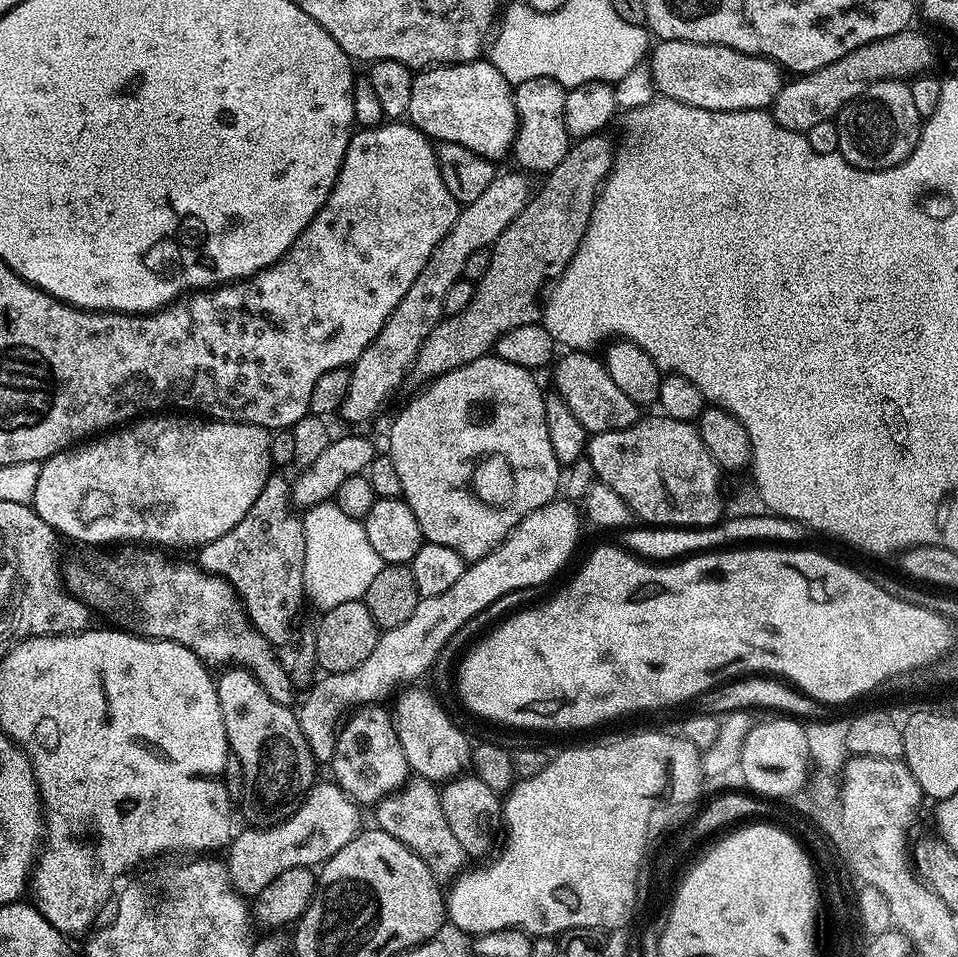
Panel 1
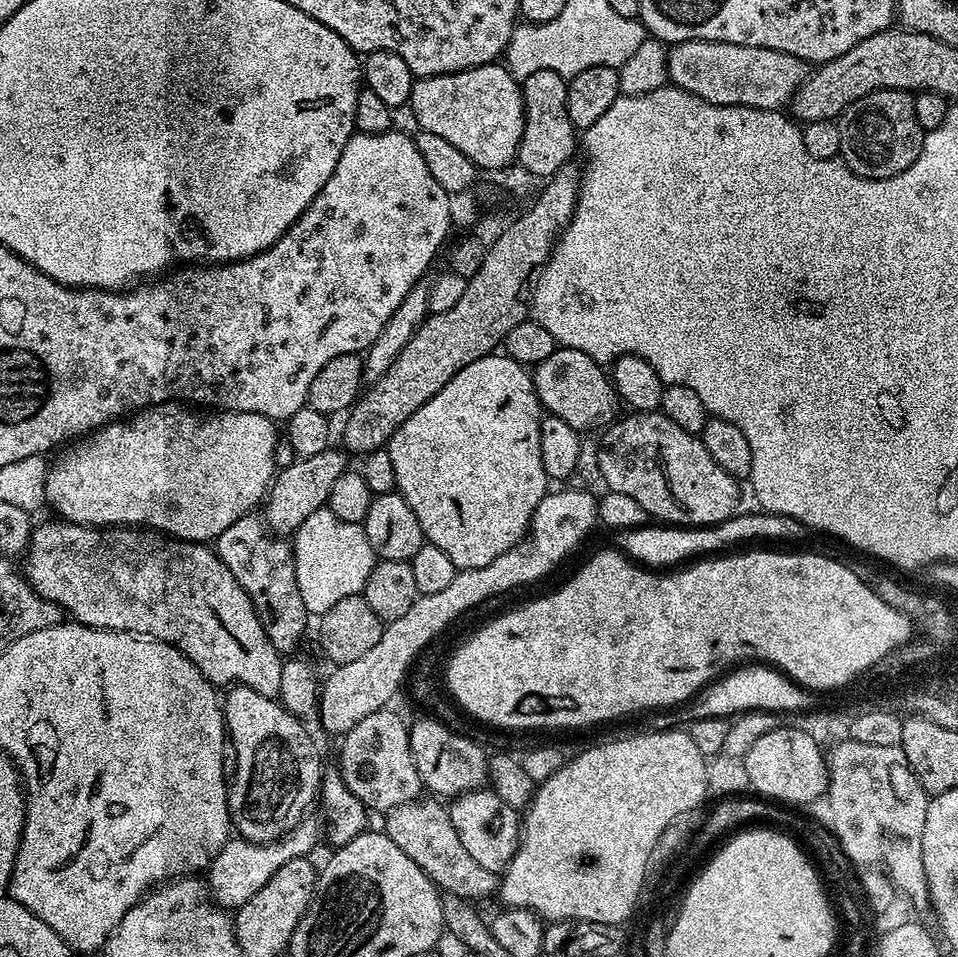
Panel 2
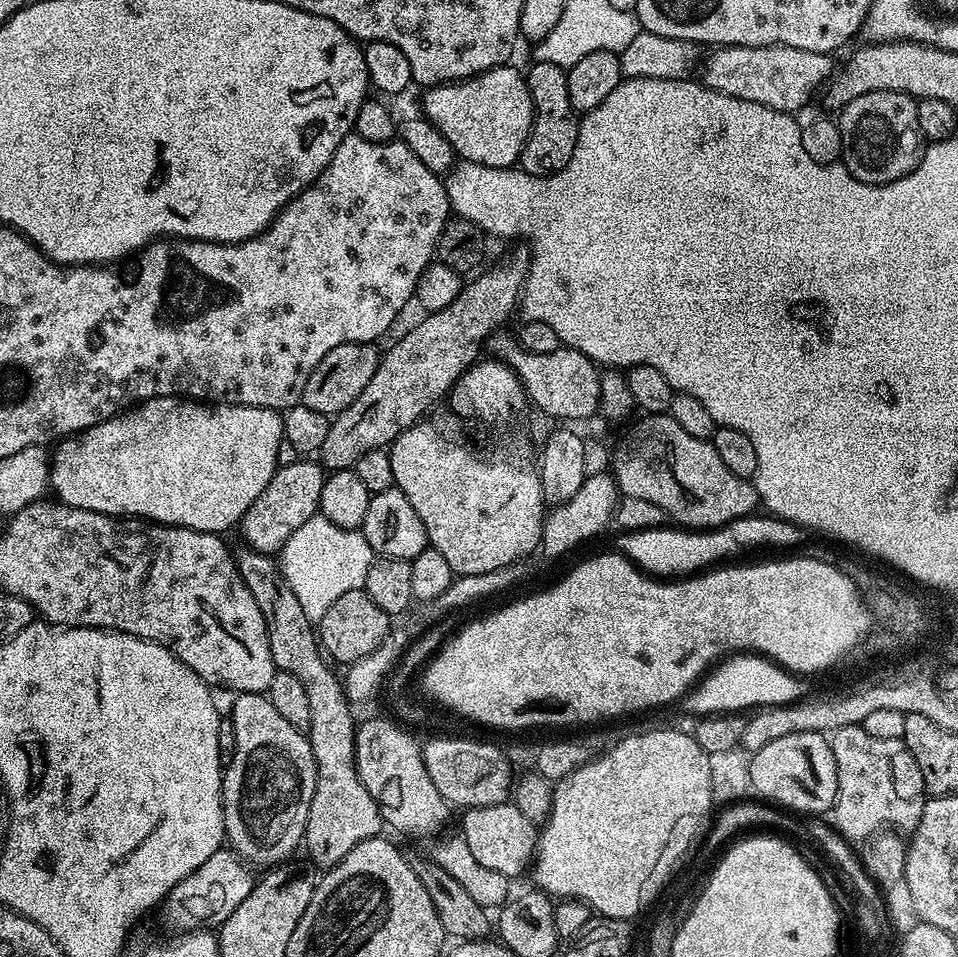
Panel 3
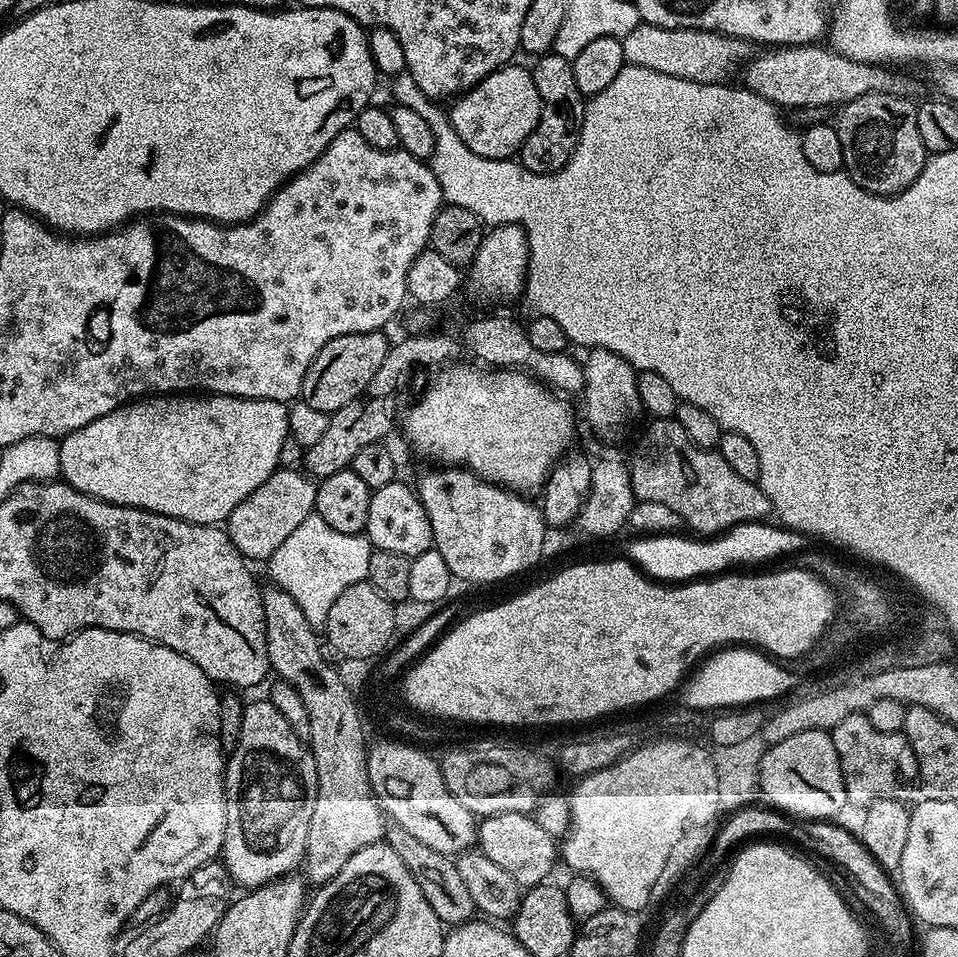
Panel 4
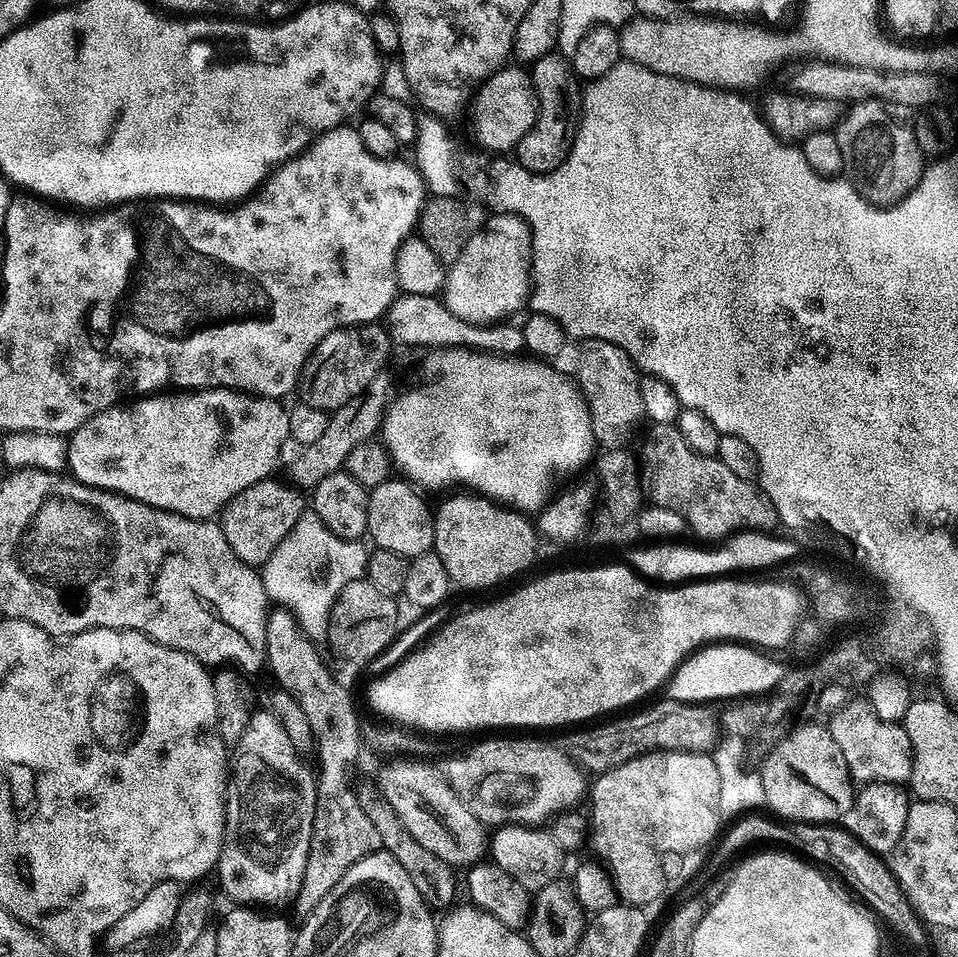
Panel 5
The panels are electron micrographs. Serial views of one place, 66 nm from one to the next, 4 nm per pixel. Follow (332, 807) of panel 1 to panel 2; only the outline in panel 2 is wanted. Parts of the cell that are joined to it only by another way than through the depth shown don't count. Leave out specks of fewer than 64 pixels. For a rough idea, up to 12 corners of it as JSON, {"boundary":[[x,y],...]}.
{"boundary":[[305,818],[268,844],[229,838],[206,869],[225,910],[250,902],[322,824]]}

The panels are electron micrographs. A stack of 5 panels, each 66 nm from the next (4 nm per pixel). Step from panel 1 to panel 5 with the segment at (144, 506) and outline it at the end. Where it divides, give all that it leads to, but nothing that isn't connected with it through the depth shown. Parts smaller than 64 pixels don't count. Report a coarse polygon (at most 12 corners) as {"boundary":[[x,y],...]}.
{"boundary":[[148,394],[67,437],[67,471],[186,518],[273,475],[279,399]]}

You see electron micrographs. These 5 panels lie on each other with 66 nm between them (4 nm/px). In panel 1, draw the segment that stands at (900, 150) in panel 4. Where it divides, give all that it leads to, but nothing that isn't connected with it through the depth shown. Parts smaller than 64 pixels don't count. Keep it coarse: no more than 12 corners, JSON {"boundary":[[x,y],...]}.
{"boundary":[[902,80],[871,84],[835,119],[840,155],[898,166],[922,117]]}

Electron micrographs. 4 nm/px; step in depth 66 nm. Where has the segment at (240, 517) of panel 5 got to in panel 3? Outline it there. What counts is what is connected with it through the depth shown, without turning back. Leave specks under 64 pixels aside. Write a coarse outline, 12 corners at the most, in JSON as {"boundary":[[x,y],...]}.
{"boundary":[[277,467],[240,519],[243,543],[279,553],[317,515],[325,469]]}

